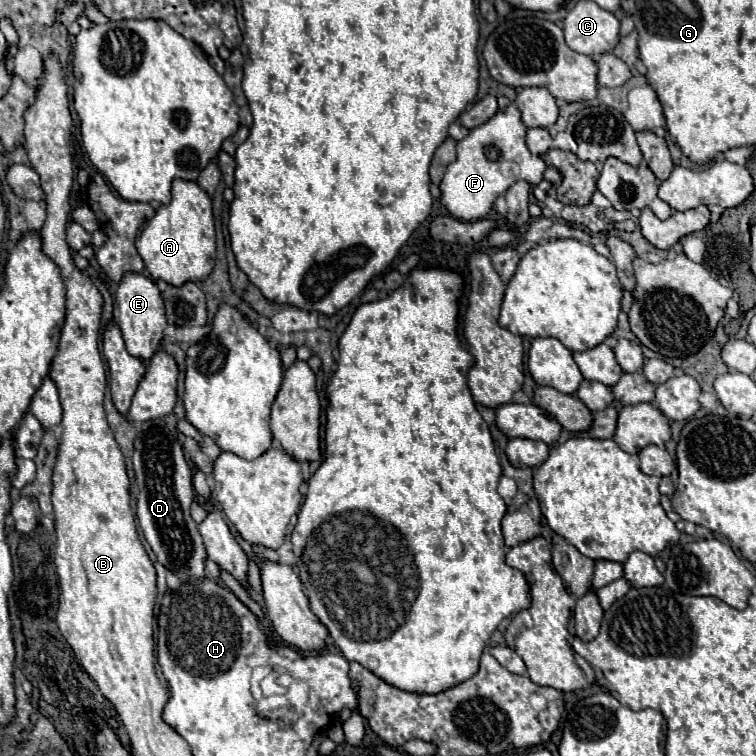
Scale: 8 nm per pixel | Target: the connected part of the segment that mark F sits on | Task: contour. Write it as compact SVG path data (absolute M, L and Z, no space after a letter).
M510 104L508 108L498 110L492 120L472 128L470 134L458 142L458 158L448 164L440 182L442 204L452 216L468 222L486 218L494 200L504 194L516 180L526 180L532 186L542 180L546 164L542 158L530 154L524 142L526 130L528 128L522 122L520 110Z

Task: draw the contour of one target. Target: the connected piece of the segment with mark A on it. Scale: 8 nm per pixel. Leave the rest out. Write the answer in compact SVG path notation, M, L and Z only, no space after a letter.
M174 180L172 202L156 210L156 216L136 238L136 250L142 256L150 278L156 282L164 280L178 288L186 282L204 280L212 272L216 256L212 202L208 194L196 182Z

